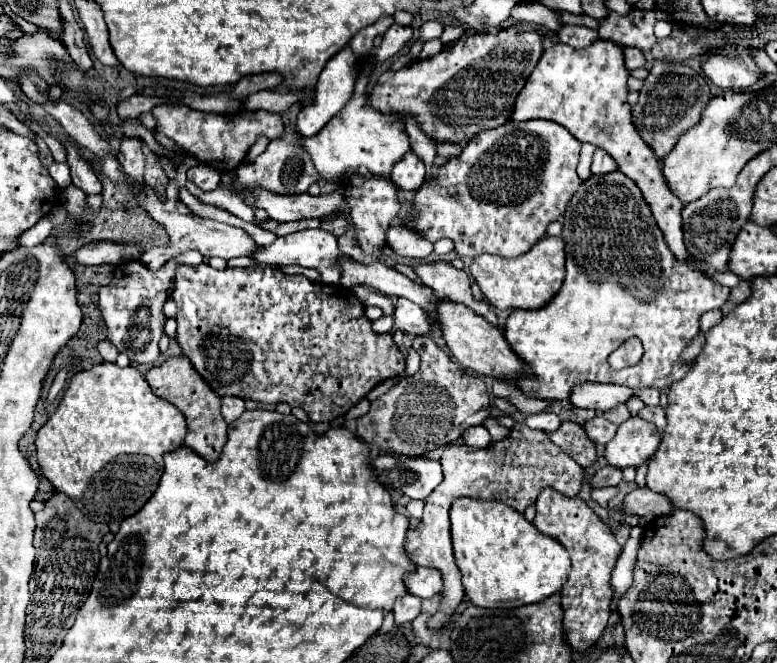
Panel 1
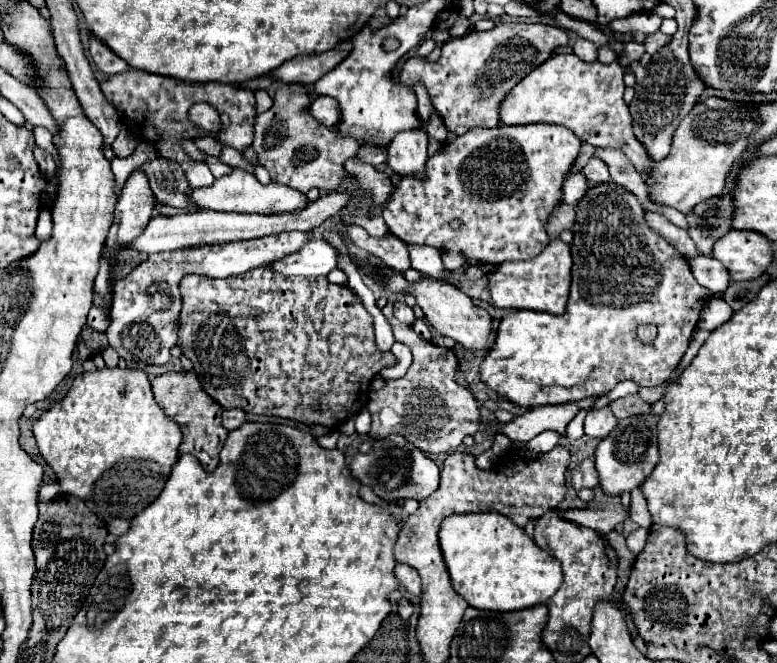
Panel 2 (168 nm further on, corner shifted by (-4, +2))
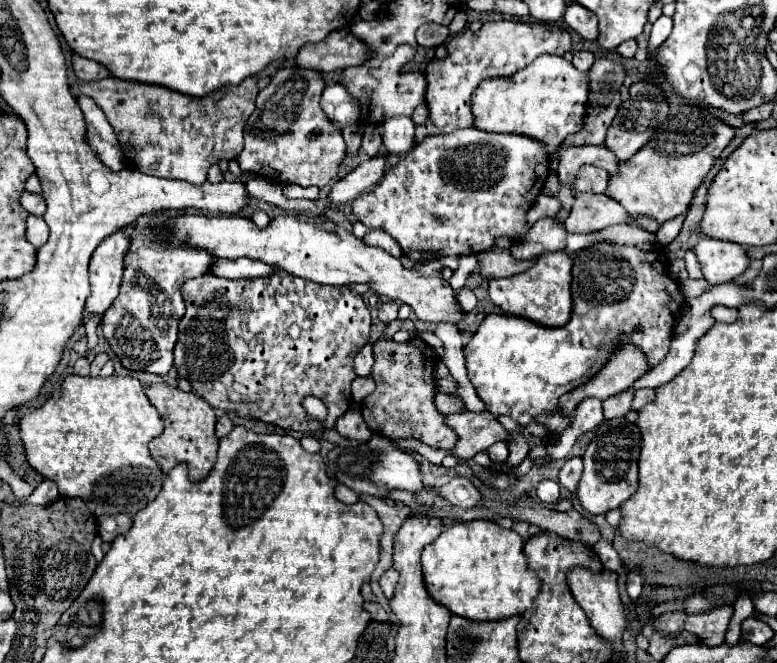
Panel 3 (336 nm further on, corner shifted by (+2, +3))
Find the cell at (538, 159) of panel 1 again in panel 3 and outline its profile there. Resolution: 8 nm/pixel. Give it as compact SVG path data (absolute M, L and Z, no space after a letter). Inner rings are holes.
M456 129L454 133L448 135L428 135L420 145L414 147L414 151L410 151L410 155L406 155L404 159L398 161L398 165L394 165L392 169L386 171L384 179L374 187L374 191L370 191L368 195L360 195L358 199L352 201L352 213L370 229L382 229L386 233L390 233L402 247L404 255L410 257L412 261L432 261L432 259L440 259L449 255L478 255L482 251L494 249L496 241L500 237L508 237L512 239L512 243L518 243L530 229L528 225L528 209L532 207L534 199L542 193L544 183L548 179L548 165L550 165L550 155L548 151L544 151L544 143L534 143L534 139L528 139L528 135L500 135L500 133L486 133L486 131L478 131L478 129Z

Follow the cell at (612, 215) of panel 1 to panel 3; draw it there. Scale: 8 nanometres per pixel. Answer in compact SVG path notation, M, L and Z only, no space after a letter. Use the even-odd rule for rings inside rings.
M596 241L592 247L578 251L576 257L574 257L574 267L572 267L572 303L574 303L574 307L572 307L572 317L570 317L570 321L568 321L564 327L546 327L546 325L538 325L536 321L528 321L528 319L516 317L516 315L496 315L496 313L488 315L488 317L482 321L480 329L476 331L476 335L472 337L472 341L464 347L468 379L472 381L476 393L478 393L478 397L484 401L486 409L488 409L494 417L498 417L498 415L508 415L508 417L512 417L514 421L518 421L520 425L526 425L526 423L530 423L532 419L538 419L538 421L542 421L544 425L548 425L550 435L556 435L556 433L560 433L562 429L566 429L566 427L568 427L568 421L570 421L570 419L558 419L558 417L556 417L556 415L560 415L560 413L556 411L556 407L558 407L558 397L564 395L564 393L568 393L568 391L572 391L574 387L584 385L586 381L590 381L590 379L608 363L608 359L616 353L616 349L620 347L622 341L632 341L632 343L644 353L644 357L646 357L646 361L648 361L648 365L650 365L650 369L654 369L654 367L656 367L660 361L664 361L664 357L668 355L668 347L670 347L670 341L672 341L672 327L674 327L674 323L676 323L676 315L678 315L680 307L684 305L684 295L682 295L682 291L680 291L680 285L668 275L666 267L668 267L668 259L666 259L666 255L662 255L658 249L640 249L640 247L634 247L634 245L616 245L616 243L610 243L610 241ZM636 325L642 327L642 335L640 335L640 331L634 331Z

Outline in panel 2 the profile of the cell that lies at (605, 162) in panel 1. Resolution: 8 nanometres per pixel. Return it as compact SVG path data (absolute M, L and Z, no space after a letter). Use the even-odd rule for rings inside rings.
M590 158L590 162L584 166L584 176L594 182L594 184L602 184L602 182L610 182L610 174L608 174L608 166L598 160L598 158Z

